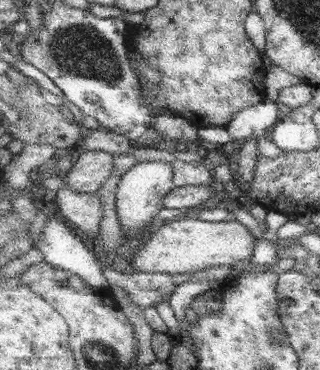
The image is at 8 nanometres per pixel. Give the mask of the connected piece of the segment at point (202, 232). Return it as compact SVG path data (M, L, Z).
M183 216L172 221L165 222L165 225L151 232L151 235L135 254L134 259L131 258L132 267L137 268L143 273L168 273L169 275L177 275L177 273L194 273L197 271L207 271L214 265L238 265L240 261L245 259L251 260L255 253L255 235L241 223L235 219L222 222L205 221L197 216Z

